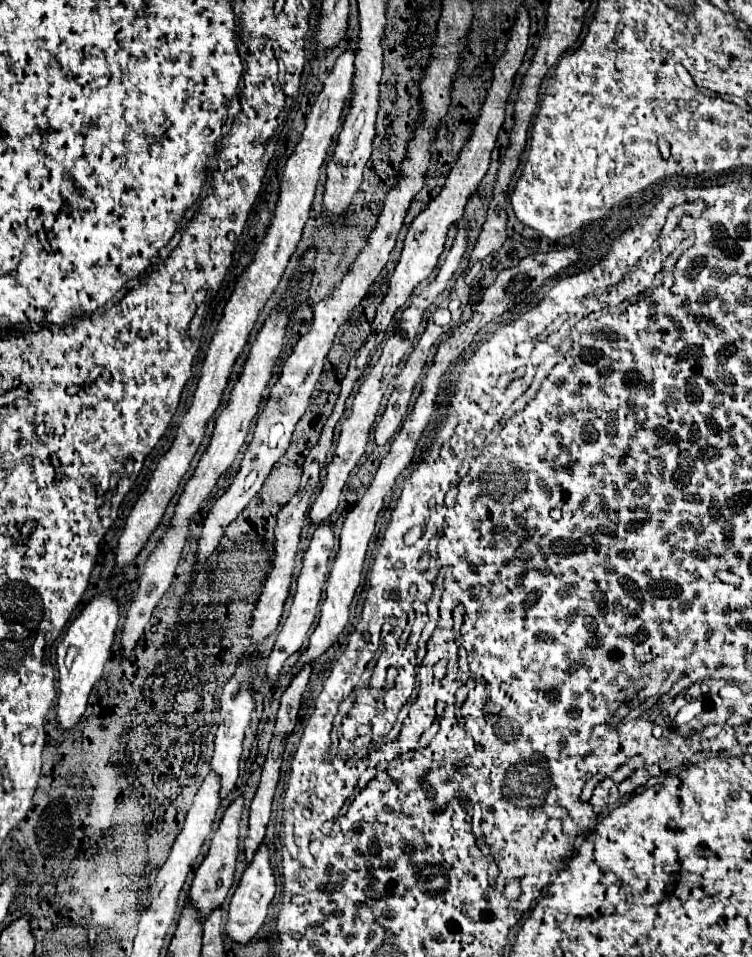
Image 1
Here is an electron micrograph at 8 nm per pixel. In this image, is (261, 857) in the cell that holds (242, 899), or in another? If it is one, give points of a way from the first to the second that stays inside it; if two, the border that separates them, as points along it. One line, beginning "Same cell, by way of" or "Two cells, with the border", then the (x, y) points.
Same cell, by way of (253, 877)

